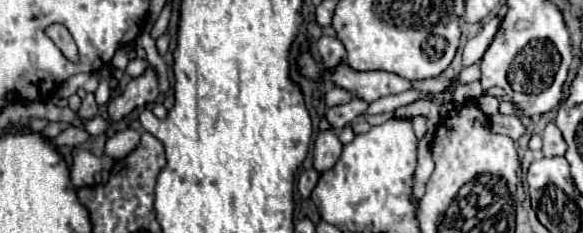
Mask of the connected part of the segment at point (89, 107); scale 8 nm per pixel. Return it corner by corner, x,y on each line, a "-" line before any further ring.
91,92
83,98
83,104
81,104
77,114
81,116
81,120
91,120
97,114
97,104
95,104
95,98
93,98

